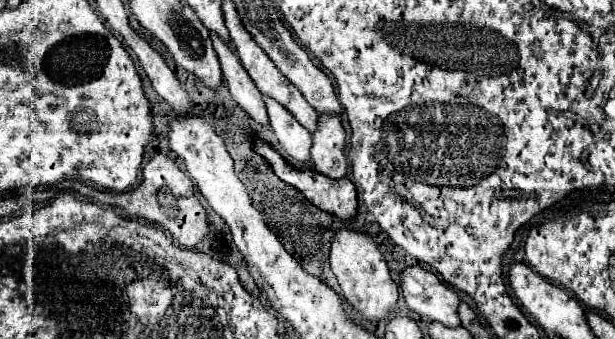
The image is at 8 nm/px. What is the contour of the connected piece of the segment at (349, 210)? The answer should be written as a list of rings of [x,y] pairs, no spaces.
[[[252,137],[252,145],[254,145],[254,151],[270,163],[272,171],[274,171],[284,183],[288,183],[288,185],[296,187],[298,191],[302,191],[304,197],[310,199],[318,209],[322,209],[322,211],[326,211],[326,213],[332,213],[332,215],[336,215],[336,217],[340,217],[340,219],[350,219],[350,217],[354,217],[356,205],[358,205],[358,201],[356,201],[356,189],[354,189],[354,185],[352,185],[346,177],[344,177],[344,179],[330,179],[330,177],[324,177],[322,173],[316,173],[316,171],[300,171],[300,169],[292,167],[270,143],[262,141],[260,137]]]

